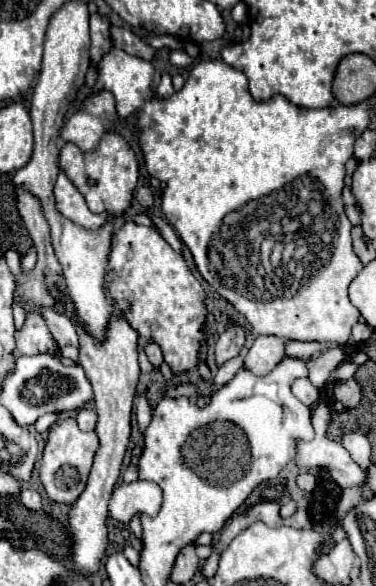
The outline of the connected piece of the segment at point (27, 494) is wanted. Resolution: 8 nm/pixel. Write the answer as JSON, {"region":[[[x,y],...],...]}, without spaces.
{"region":[[[25,488],[25,490],[21,492],[19,500],[21,500],[21,504],[23,504],[25,508],[29,508],[29,510],[33,510],[33,512],[41,510],[41,496],[39,496],[37,490],[29,490],[29,488]]]}

